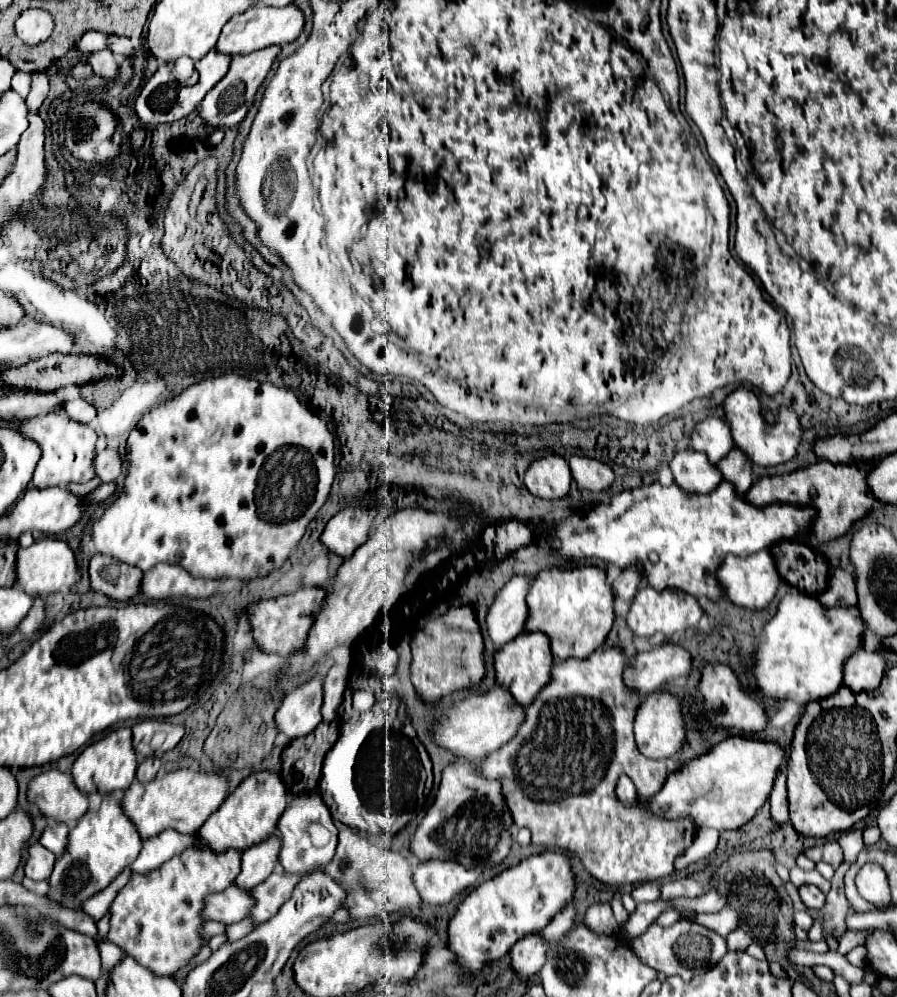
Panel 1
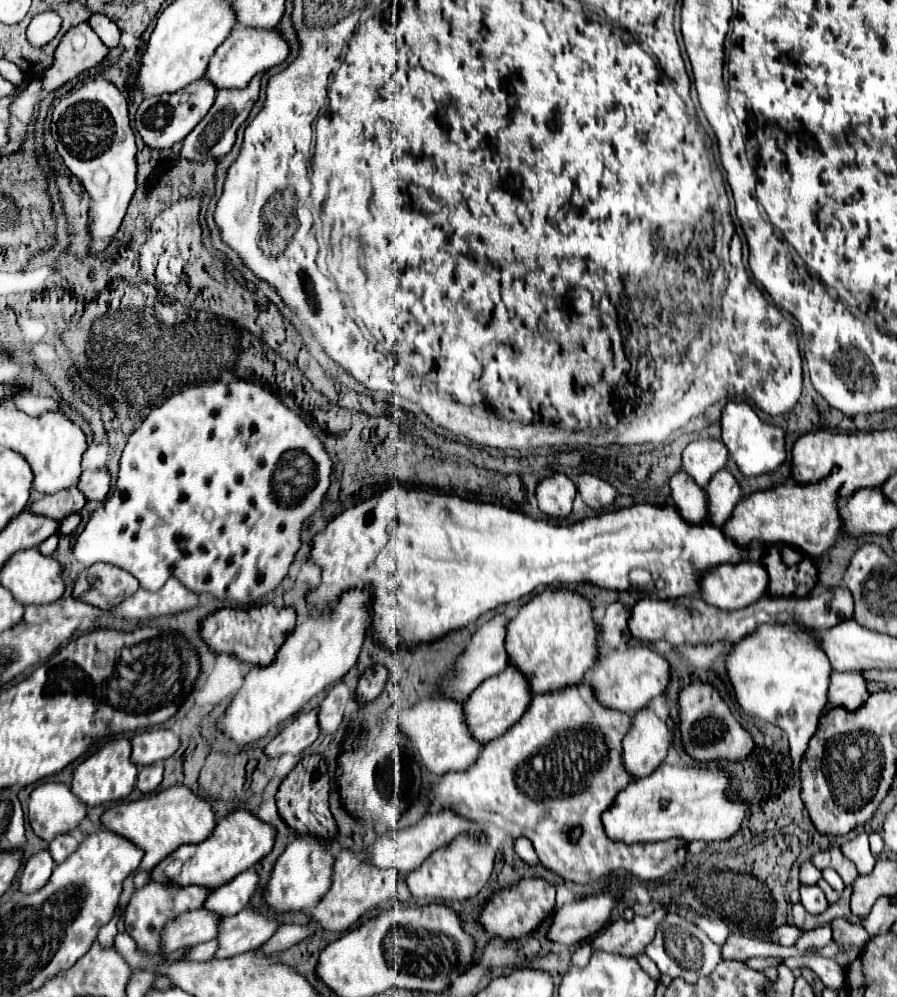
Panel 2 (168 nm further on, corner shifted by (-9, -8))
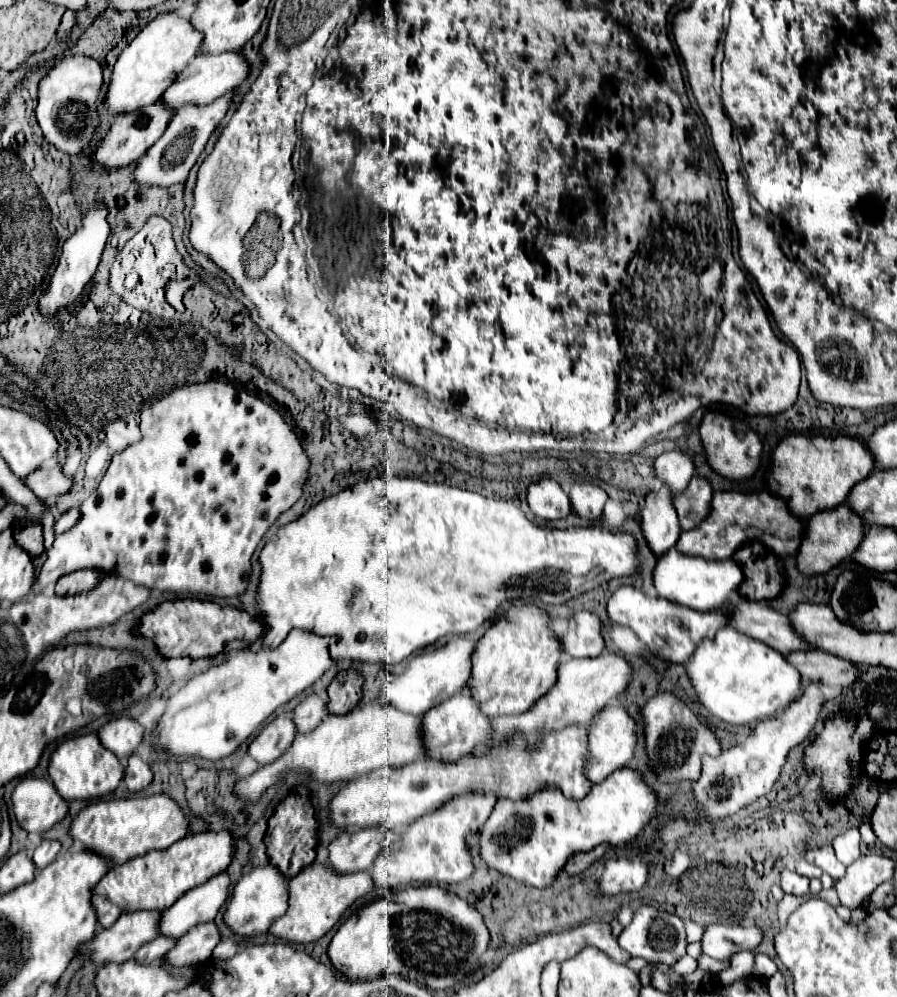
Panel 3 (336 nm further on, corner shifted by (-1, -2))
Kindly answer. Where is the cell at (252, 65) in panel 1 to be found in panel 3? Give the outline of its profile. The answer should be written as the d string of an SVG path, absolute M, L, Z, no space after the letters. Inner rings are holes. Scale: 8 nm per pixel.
M234 91L218 97L216 101L208 103L208 105L188 103L188 105L180 107L174 113L174 117L172 117L166 133L160 137L160 141L156 141L148 149L148 153L142 159L138 159L138 169L134 171L136 181L144 183L144 185L162 185L162 187L186 181L190 169L196 163L196 159L204 151L208 139L212 137L212 133L216 131L220 121L226 117L226 113L230 109L230 103L232 103L232 97L234 97Z

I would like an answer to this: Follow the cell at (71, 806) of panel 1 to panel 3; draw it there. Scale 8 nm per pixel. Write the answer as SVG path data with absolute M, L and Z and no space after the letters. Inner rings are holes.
M24 777L16 785L12 801L16 819L28 833L44 833L68 813L68 801L58 795L50 779Z

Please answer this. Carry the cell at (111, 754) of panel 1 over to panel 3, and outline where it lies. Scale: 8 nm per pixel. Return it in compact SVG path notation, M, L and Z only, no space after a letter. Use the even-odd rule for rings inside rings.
M88 733L88 735L72 737L72 739L64 741L62 745L58 745L58 749L52 753L48 773L56 785L56 791L66 801L94 799L94 797L104 797L118 787L118 783L124 777L124 765L120 763L120 759L114 753L110 753L102 745L102 741L96 733Z

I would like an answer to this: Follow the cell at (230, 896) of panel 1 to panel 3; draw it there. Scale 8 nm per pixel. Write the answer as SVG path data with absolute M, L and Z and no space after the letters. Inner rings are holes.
M138 911L138 913L126 913L122 917L118 917L118 921L104 929L104 927L98 927L98 933L94 935L92 941L88 941L86 945L82 945L82 949L78 949L78 953L84 953L86 955L86 961L96 961L98 965L102 963L108 963L108 961L116 961L116 963L122 963L130 957L134 957L134 953L160 937L160 921L162 921L162 913L160 911Z

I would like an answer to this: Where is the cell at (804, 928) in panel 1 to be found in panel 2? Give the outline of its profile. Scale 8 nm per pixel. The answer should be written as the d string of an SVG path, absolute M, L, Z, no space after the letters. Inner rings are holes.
M780 925L770 933L770 941L784 945L784 947L790 947L796 943L798 935L800 935L800 931L794 925Z

